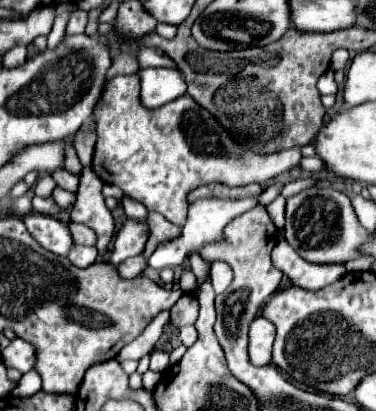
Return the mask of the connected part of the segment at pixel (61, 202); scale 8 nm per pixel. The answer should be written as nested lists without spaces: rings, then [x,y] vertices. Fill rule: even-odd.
[[[55,188],[53,194],[51,194],[51,198],[55,200],[55,204],[59,208],[67,208],[69,204],[75,202],[75,194],[73,192],[67,192],[67,190],[61,190],[61,188]]]

